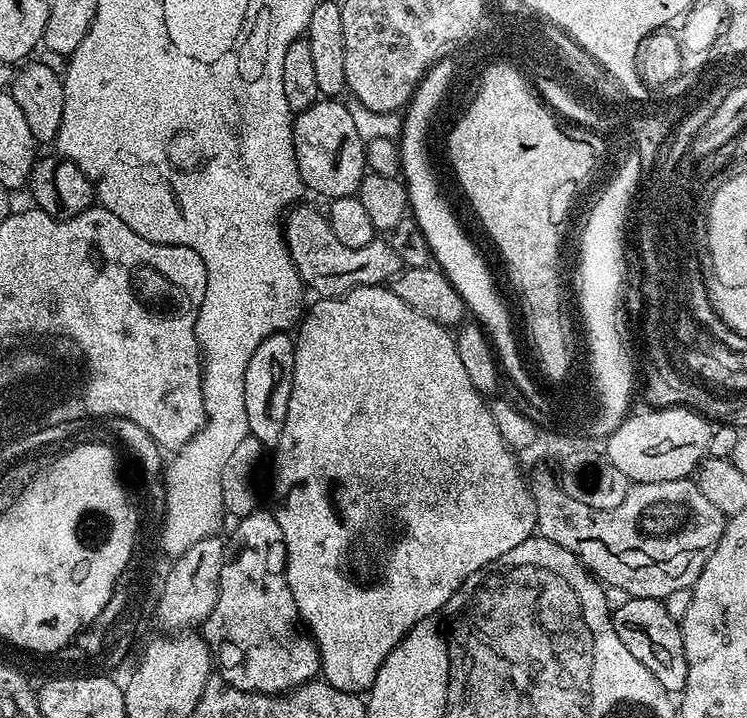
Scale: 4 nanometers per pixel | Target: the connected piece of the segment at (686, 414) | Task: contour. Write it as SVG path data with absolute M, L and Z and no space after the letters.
M653 408L643 410L637 416L628 414L616 430L606 439L606 455L622 474L632 484L649 484L650 482L670 482L671 480L683 480L691 477L699 468L701 460L705 459L708 451L709 421L705 420L699 412L691 408Z

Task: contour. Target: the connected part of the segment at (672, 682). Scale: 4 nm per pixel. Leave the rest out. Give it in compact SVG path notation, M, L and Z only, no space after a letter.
M634 596L626 602L626 606L619 607L617 612L611 613L611 618L614 630L618 630L618 638L622 638L626 650L630 650L630 654L634 654L634 658L638 658L638 662L642 662L642 666L646 666L646 670L650 670L650 674L658 678L658 682L666 691L673 694L683 692L686 686L686 650L682 646L679 623L674 618L670 618L670 614L666 614L663 602Z

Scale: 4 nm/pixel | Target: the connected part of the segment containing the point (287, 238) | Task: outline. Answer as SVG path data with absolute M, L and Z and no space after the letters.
M301 203L293 207L282 221L284 241L305 289L312 288L320 298L341 296L362 286L388 286L404 271L402 258L394 250L391 239L377 238L366 246L342 246L323 211Z

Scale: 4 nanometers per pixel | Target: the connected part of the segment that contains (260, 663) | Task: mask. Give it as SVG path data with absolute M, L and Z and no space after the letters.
M257 510L251 512L249 516L241 516L235 521L236 533L232 536L232 544L227 545L227 559L222 566L222 574L220 575L220 593L218 594L218 602L214 606L212 613L208 615L207 620L202 625L202 635L208 641L209 648L214 653L215 663L218 665L219 675L230 686L234 686L238 690L246 690L247 692L261 692L264 696L279 696L287 694L295 689L302 687L303 684L315 681L321 675L320 670L320 651L316 645L316 641L306 631L296 609L294 602L294 594L290 594L290 586L288 585L288 559L286 558L286 542L282 538L282 526L278 526L275 515L271 511L263 512Z

